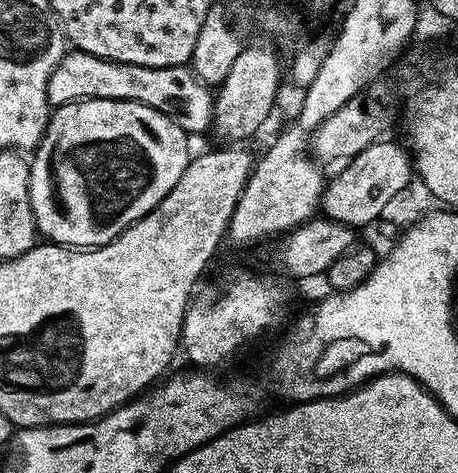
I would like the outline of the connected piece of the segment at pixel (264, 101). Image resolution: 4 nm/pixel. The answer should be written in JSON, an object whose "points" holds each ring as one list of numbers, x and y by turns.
{"points":[[243,45,240,56,232,60,228,76,224,76,222,85,217,87,212,134,219,138,219,143,241,143,246,140,242,138,252,137,269,120,274,110,274,101,278,98,278,85,282,82,282,66,278,63,277,54,279,51,273,45,270,46]]}

